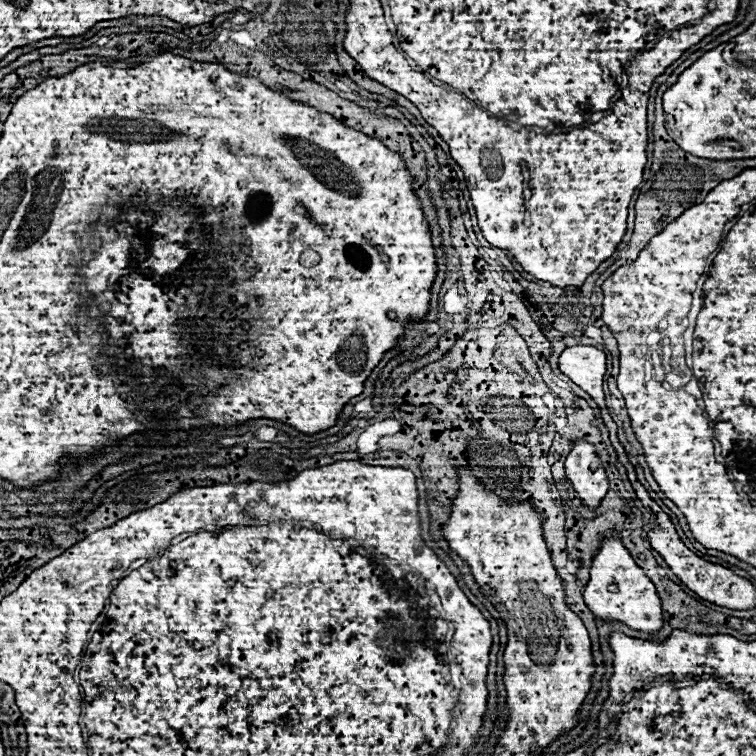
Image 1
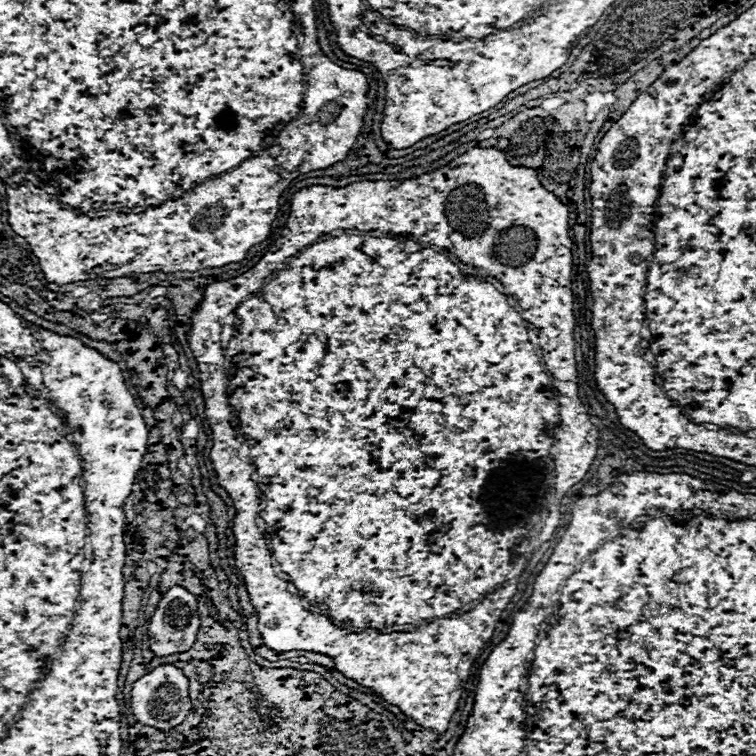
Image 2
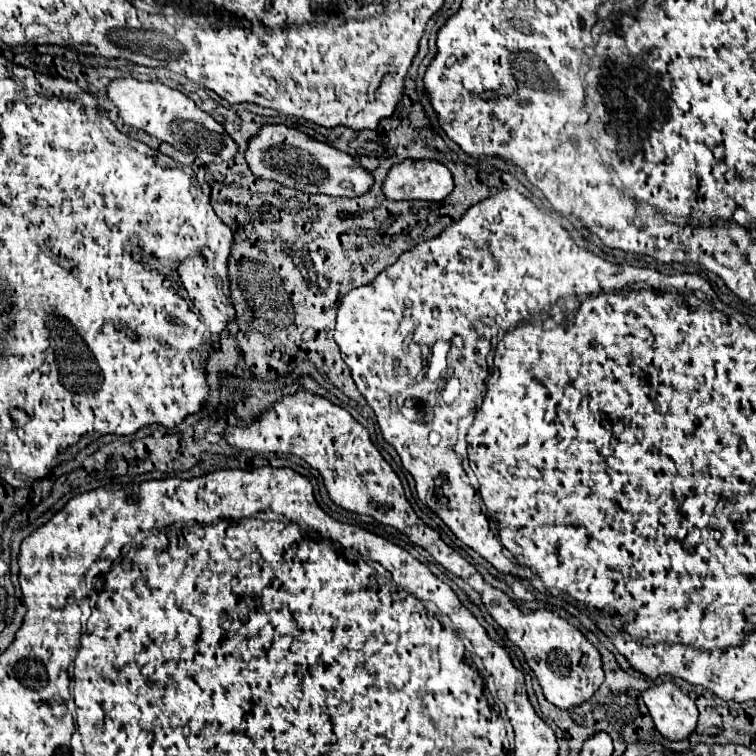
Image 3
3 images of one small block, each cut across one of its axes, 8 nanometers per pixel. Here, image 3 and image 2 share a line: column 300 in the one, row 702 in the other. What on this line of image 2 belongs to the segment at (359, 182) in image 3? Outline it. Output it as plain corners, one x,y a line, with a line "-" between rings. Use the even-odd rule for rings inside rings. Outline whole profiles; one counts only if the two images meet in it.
158,666
152,672
144,674
134,682
132,688
132,714
144,726
152,726
160,732
172,730
184,722
190,712
190,694
188,694
188,678
176,666

